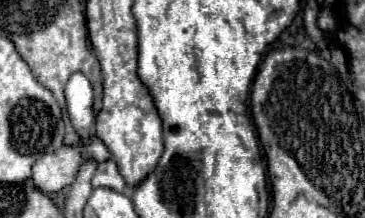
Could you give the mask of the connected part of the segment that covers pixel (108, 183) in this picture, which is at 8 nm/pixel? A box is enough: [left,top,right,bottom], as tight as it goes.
[92,158,128,192]

